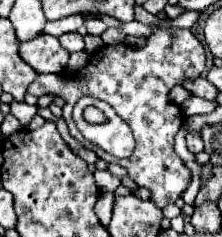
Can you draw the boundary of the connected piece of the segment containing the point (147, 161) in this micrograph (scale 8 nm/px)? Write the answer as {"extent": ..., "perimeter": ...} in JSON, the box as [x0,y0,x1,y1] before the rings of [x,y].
{"extent":[29,28,205,208],"perimeter":[[[157,28],[151,32],[143,48],[127,44],[103,46],[91,54],[89,64],[73,76],[63,74],[39,74],[29,86],[29,92],[37,98],[43,94],[55,94],[67,100],[63,106],[63,118],[69,126],[71,136],[87,146],[87,140],[77,130],[71,112],[79,98],[93,96],[109,102],[113,110],[131,126],[135,138],[135,150],[129,158],[115,158],[113,164],[123,166],[137,186],[151,190],[151,200],[163,208],[187,190],[191,184],[191,172],[173,150],[173,138],[181,126],[181,110],[169,100],[169,90],[185,78],[197,78],[205,74],[205,50],[191,30],[167,30]]]}

